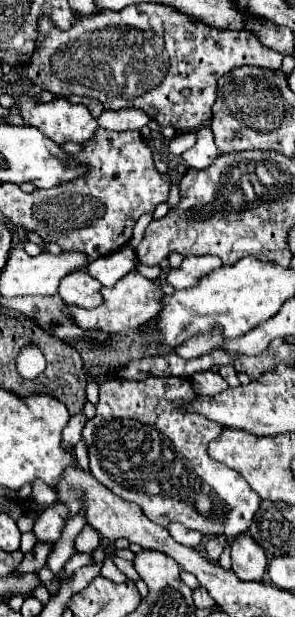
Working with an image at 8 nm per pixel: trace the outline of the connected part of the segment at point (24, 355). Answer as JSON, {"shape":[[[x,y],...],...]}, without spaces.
{"shape":[[[24,347],[20,353],[18,353],[18,359],[16,359],[16,367],[18,367],[18,373],[26,379],[34,379],[38,373],[42,373],[42,369],[46,367],[46,359],[42,355],[42,349],[40,347]]]}

